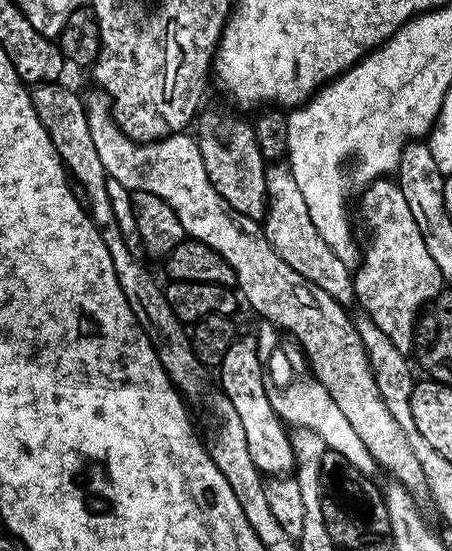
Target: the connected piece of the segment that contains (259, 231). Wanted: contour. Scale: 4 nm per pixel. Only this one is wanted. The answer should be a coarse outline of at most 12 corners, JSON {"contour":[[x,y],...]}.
{"contour":[[85,95],[107,178],[160,196],[297,342],[397,485],[424,468],[376,388],[355,319],[216,192],[189,133],[133,142]]}

